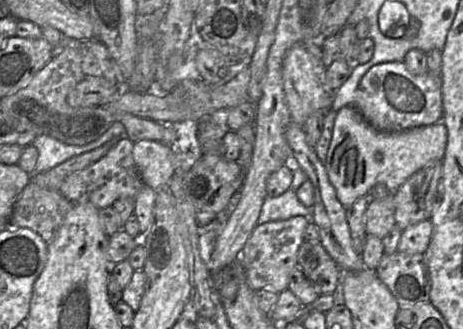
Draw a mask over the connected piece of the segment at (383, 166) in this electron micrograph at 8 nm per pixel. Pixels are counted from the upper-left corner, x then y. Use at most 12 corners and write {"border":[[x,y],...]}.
{"border":[[336,111],[325,167],[347,209],[443,160],[441,120],[403,131]]}

